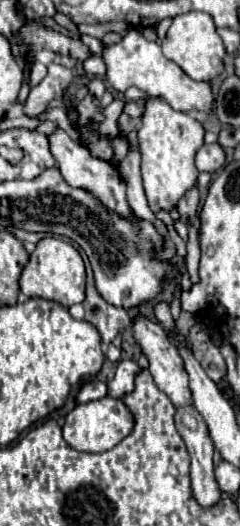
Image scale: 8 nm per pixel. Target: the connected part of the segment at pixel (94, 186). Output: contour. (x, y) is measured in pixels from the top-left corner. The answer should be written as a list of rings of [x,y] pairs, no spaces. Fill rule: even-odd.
[[[56,127],[54,133],[48,135],[48,143],[50,143],[50,151],[52,151],[52,157],[56,159],[56,167],[58,171],[62,173],[64,181],[70,185],[70,187],[76,187],[76,189],[84,189],[88,193],[92,193],[104,207],[108,207],[108,211],[120,215],[122,219],[128,219],[128,221],[134,221],[134,213],[128,205],[128,199],[126,199],[126,183],[122,181],[120,173],[110,167],[106,161],[100,161],[100,159],[94,159],[90,155],[90,151],[78,143],[74,143],[68,133],[60,127]]]

